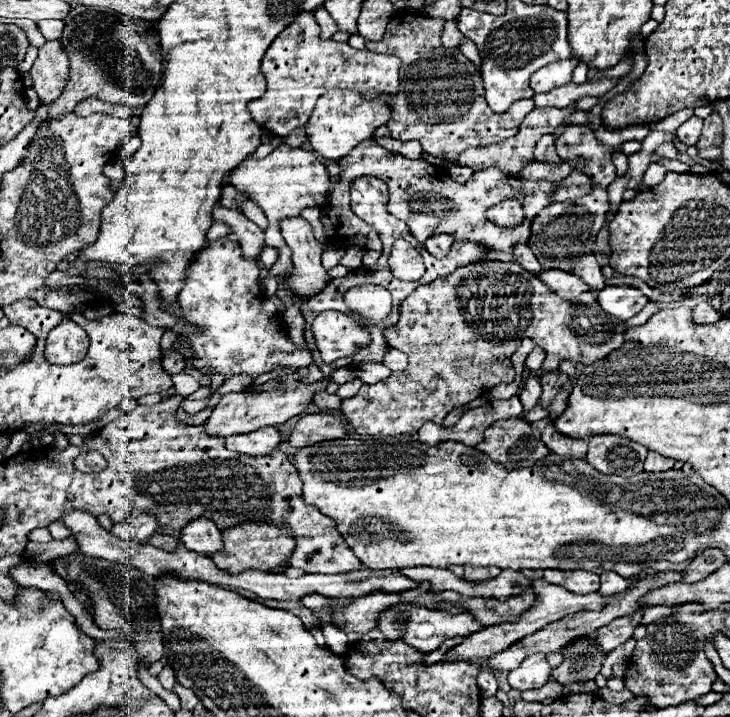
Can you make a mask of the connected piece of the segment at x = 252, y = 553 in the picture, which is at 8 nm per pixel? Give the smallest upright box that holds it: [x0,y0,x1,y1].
[222,522,294,574]

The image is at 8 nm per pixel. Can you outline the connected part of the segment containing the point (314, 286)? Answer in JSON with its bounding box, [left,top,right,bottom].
[280,218,330,300]

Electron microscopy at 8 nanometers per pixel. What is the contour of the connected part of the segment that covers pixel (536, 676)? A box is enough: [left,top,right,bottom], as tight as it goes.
[508,654,552,692]

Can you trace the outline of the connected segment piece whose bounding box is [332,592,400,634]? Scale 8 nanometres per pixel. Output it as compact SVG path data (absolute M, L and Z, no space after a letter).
M372 592L368 596L362 596L354 602L350 602L346 608L336 608L332 612L332 622L346 630L346 632L358 632L368 634L376 626L376 616L382 608L388 608L390 604L398 604L400 598L396 594L388 592Z

